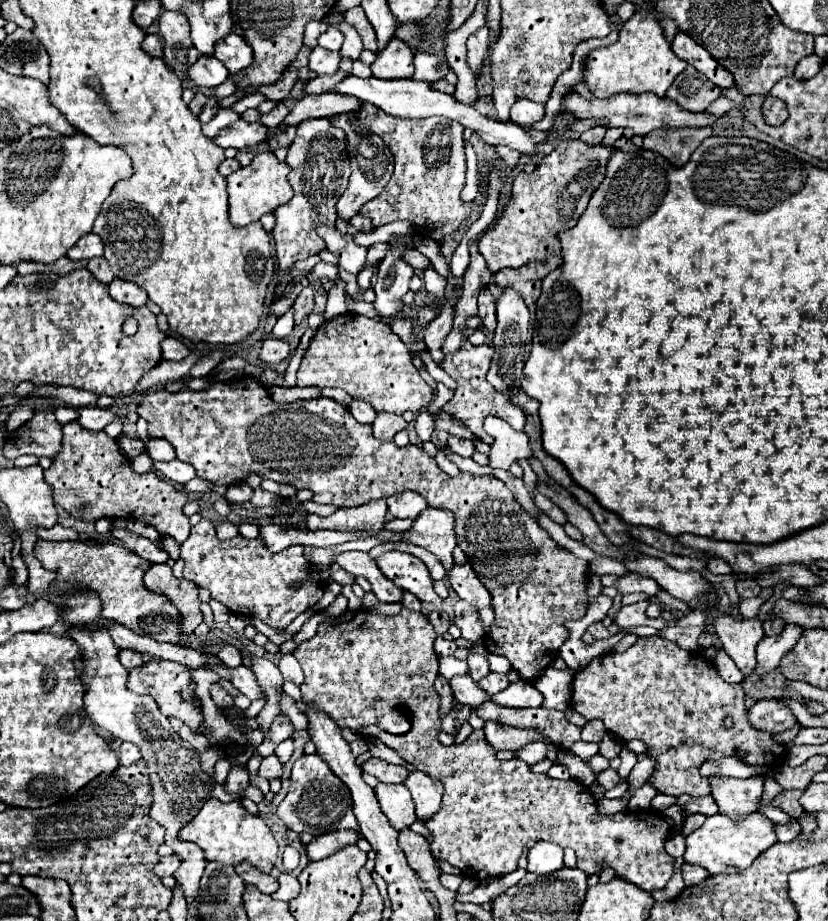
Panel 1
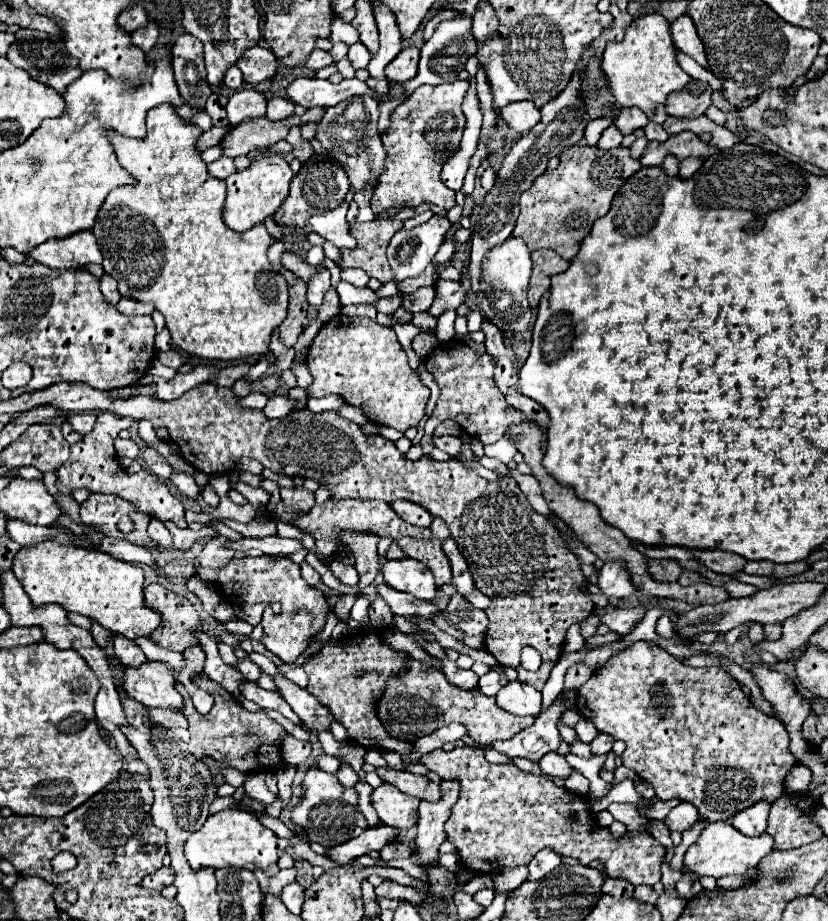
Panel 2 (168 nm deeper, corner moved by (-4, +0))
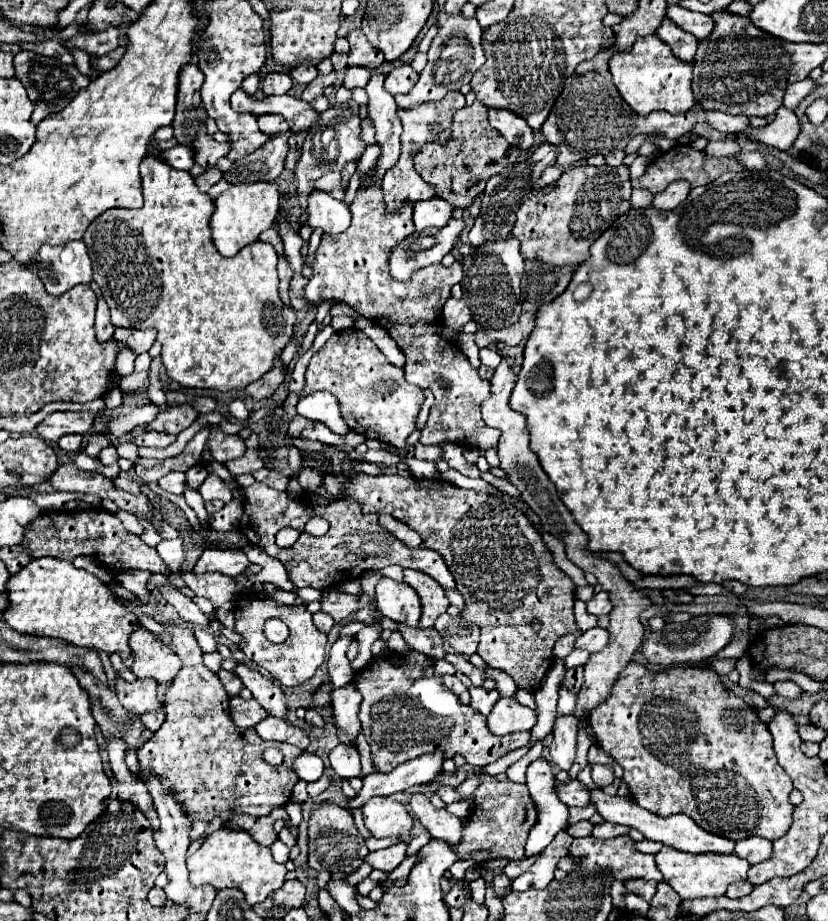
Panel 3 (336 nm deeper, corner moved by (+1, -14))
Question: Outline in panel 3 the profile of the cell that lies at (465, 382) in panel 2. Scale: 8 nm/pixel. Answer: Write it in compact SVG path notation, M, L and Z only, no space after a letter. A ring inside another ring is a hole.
M378 66L372 72L370 82L366 84L368 92L368 116L376 126L376 142L382 148L382 156L374 170L374 186L366 190L358 190L350 212L352 224L348 230L334 238L322 238L322 244L316 252L316 262L312 266L314 274L304 290L306 298L318 306L324 300L346 302L354 306L360 314L370 320L376 320L380 326L388 330L400 350L406 354L404 376L410 384L420 384L422 388L430 388L436 404L430 410L428 422L422 428L420 442L422 444L442 444L442 442L456 442L462 448L480 448L488 450L498 444L500 432L484 424L480 416L480 404L490 396L490 382L482 380L478 370L468 362L468 358L448 340L438 336L440 316L436 308L442 308L444 302L450 298L450 288L462 280L462 264L454 262L450 268L442 264L426 266L414 272L410 282L396 282L390 278L386 270L388 252L402 242L406 236L414 232L412 222L412 206L404 206L396 214L386 214L382 192L380 192L380 178L382 174L392 168L400 156L400 134L402 124L398 118L398 106L384 90L384 66ZM436 376L442 376L448 386L440 388Z

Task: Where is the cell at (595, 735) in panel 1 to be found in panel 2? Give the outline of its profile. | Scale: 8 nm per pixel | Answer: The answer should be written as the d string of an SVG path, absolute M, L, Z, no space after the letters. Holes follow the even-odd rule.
M599 734L599 736L591 742L591 750L593 750L595 756L607 754L607 752L611 752L613 742L615 742L615 740L611 740L611 736L607 736L607 734Z

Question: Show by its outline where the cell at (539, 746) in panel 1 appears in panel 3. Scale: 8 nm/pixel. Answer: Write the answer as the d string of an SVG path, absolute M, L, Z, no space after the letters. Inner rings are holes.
M578 780L556 784L554 792L562 802L566 802L566 806L586 806L590 800L588 788Z

